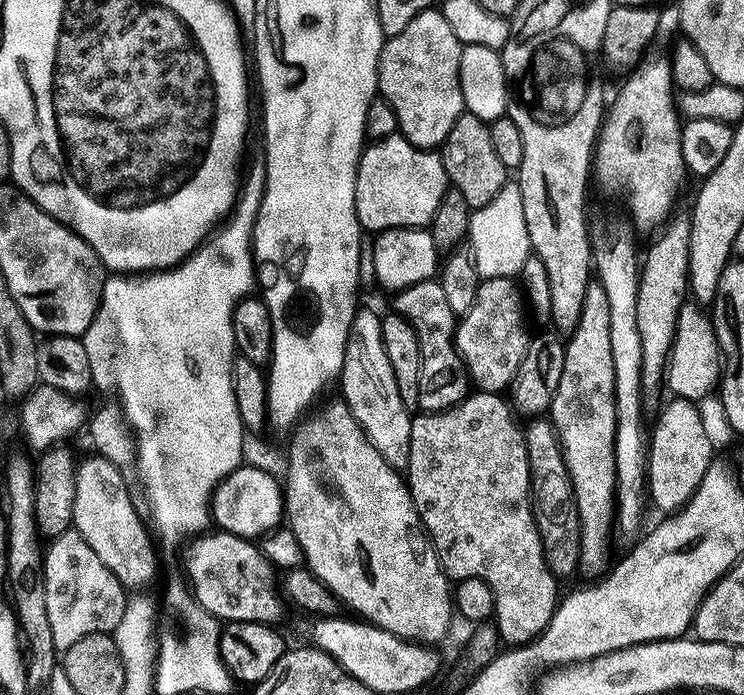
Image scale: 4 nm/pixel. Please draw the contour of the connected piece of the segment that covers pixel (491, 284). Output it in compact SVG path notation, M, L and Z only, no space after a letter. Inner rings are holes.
M511 277L483 281L479 288L475 306L457 325L456 349L468 368L469 379L479 391L496 395L505 393L511 387L528 353L532 341L532 333L530 334L528 326L526 302L516 283L518 282Z

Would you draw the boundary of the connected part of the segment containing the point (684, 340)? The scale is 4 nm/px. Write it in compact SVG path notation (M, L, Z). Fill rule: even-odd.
M694 302L685 303L679 312L679 324L676 327L675 345L669 360L666 386L677 399L701 403L700 400L712 395L719 389L723 377L722 349L716 326L702 313Z

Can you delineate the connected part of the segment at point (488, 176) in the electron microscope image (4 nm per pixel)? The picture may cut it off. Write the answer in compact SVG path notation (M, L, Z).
M467 114L458 118L454 130L450 130L450 138L442 145L442 155L449 185L462 193L473 210L490 206L510 182L510 169L502 166L494 151L489 121Z

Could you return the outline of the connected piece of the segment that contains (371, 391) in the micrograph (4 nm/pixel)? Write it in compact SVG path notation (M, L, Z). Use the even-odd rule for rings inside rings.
M361 309L352 327L351 340L347 346L346 362L340 379L343 401L348 405L358 424L371 440L371 444L382 454L382 458L396 471L405 471L410 458L410 436L413 434L413 415L402 401L397 378L390 358L386 353L382 336L383 319Z

